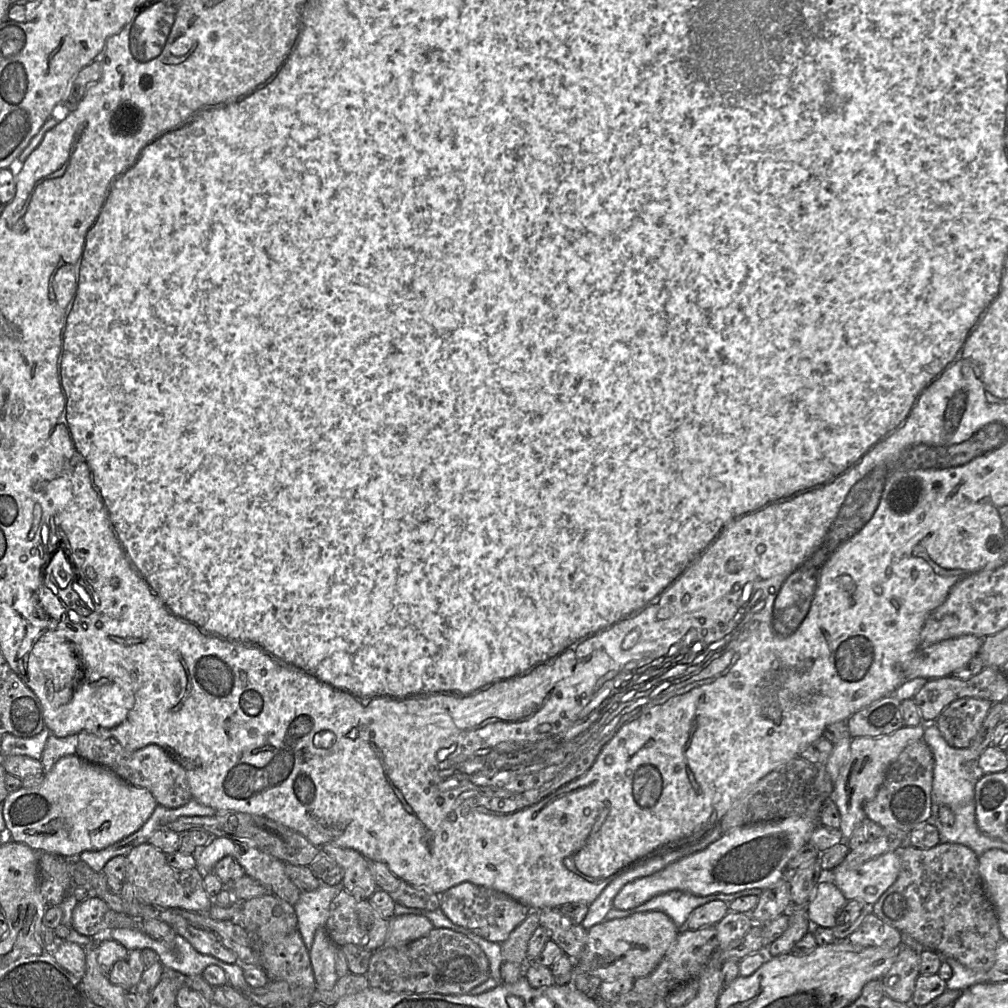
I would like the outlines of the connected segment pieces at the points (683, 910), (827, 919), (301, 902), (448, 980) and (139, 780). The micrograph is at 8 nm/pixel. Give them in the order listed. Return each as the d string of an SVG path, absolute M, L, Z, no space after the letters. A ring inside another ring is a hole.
M752 888L732 894L712 894L708 896L696 896L688 892L673 890L657 895L632 909L619 910L612 907L605 916L605 920L625 918L635 913L660 911L666 914L681 930L685 928L686 921L695 908L714 900L730 903L744 896L755 895L760 897L761 890L765 889Z
M818 883L806 906L812 927L832 928L846 902L847 899L834 883Z
M321 883L316 890L301 892L294 905L297 930L308 951L312 947L316 930L326 926L330 904L341 889L344 889L341 883L334 886Z
M434 928L425 936L399 947L374 951L366 977L372 988L394 993L468 994L490 978L490 965L482 949L465 935Z
M81 731L77 735L76 755L90 763L112 770L124 781L134 786L146 788L159 805L176 808L192 799L185 769L158 745L149 744L134 752L127 752L114 739L100 737L86 731Z

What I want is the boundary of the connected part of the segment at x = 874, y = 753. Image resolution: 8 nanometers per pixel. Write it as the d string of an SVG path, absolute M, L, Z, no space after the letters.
M925 724L916 727L903 726L895 732L880 737L853 738L846 762L841 767L834 782L831 800L835 802L840 813L840 828L846 843L854 829L865 819L864 807L872 800L885 779L890 765L897 760L901 752L911 743L923 738Z

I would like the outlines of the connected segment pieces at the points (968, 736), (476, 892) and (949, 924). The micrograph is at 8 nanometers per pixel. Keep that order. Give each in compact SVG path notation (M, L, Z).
M961 698L949 704L936 719L942 737L952 747L970 747L992 703L978 698Z
M470 882L458 884L440 895L440 909L454 923L462 926L485 940L504 943L511 932L519 926L532 911L511 896Z
M947 842L930 849L907 846L899 855L898 877L871 906L871 912L900 933L911 936L924 950L953 958L972 970L990 970L1002 936L979 875L978 856L964 845Z

